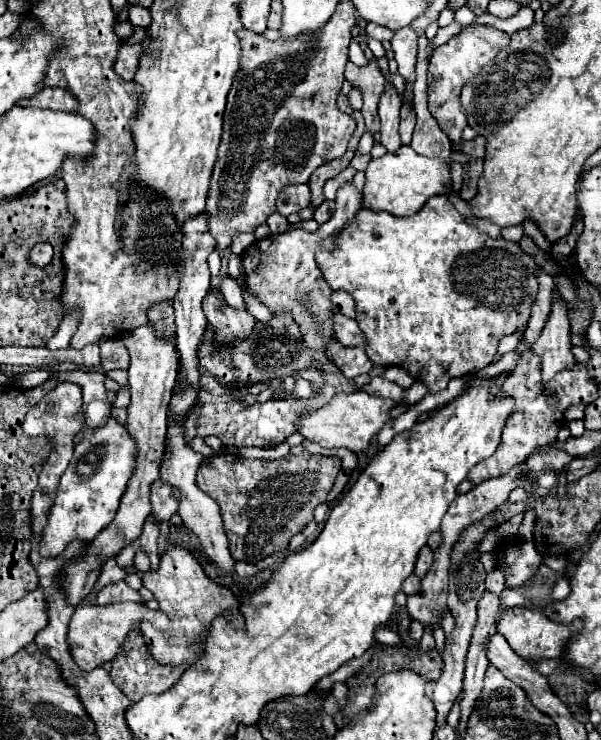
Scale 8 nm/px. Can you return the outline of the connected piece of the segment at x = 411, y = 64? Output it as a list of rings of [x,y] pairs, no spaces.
[[[409,27],[395,31],[391,39],[391,47],[395,51],[395,59],[399,63],[399,73],[405,81],[415,81],[415,57],[417,57],[417,35]]]

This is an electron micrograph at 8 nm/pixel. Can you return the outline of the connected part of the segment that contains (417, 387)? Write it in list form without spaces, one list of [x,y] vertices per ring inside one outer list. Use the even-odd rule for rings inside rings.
[[[415,381],[411,387],[405,390],[402,399],[396,403],[414,405],[423,399],[427,393],[425,385],[421,381]]]

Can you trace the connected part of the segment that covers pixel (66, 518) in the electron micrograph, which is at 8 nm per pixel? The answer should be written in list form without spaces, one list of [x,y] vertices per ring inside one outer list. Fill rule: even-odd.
[[[113,417],[105,427],[83,427],[83,431],[85,439],[75,447],[71,463],[59,479],[55,501],[47,513],[47,523],[43,527],[39,553],[47,559],[61,555],[73,539],[93,541],[95,535],[113,521],[119,499],[125,493],[127,481],[135,469],[135,443],[129,439],[127,429]]]

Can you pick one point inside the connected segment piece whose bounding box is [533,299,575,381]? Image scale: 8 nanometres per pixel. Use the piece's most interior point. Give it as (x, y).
(553, 344)

